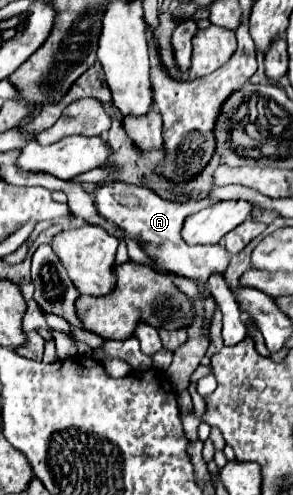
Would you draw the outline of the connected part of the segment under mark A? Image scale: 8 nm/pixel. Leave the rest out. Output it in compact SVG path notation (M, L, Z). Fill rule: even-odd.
M109 182L109 184L95 184L93 190L89 192L95 208L101 216L111 218L119 228L125 230L125 234L129 238L135 238L141 242L141 246L147 250L147 254L155 260L157 270L161 272L171 272L171 274L181 274L187 278L195 278L195 280L203 280L207 282L211 272L219 272L223 274L227 264L229 264L229 254L227 250L217 244L217 246L189 246L183 238L181 238L181 226L183 220L193 214L199 212L205 206L211 206L213 200L211 198L203 198L203 200L165 200L159 194L155 194L153 190L145 188L145 186L135 186L135 184L123 184L123 182Z

